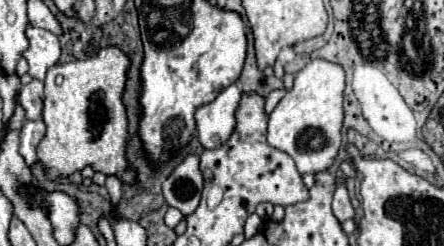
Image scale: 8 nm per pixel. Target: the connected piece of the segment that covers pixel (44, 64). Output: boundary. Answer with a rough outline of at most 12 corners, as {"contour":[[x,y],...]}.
{"contour":[[27,26],[29,76],[45,80],[59,60],[59,38]]}

